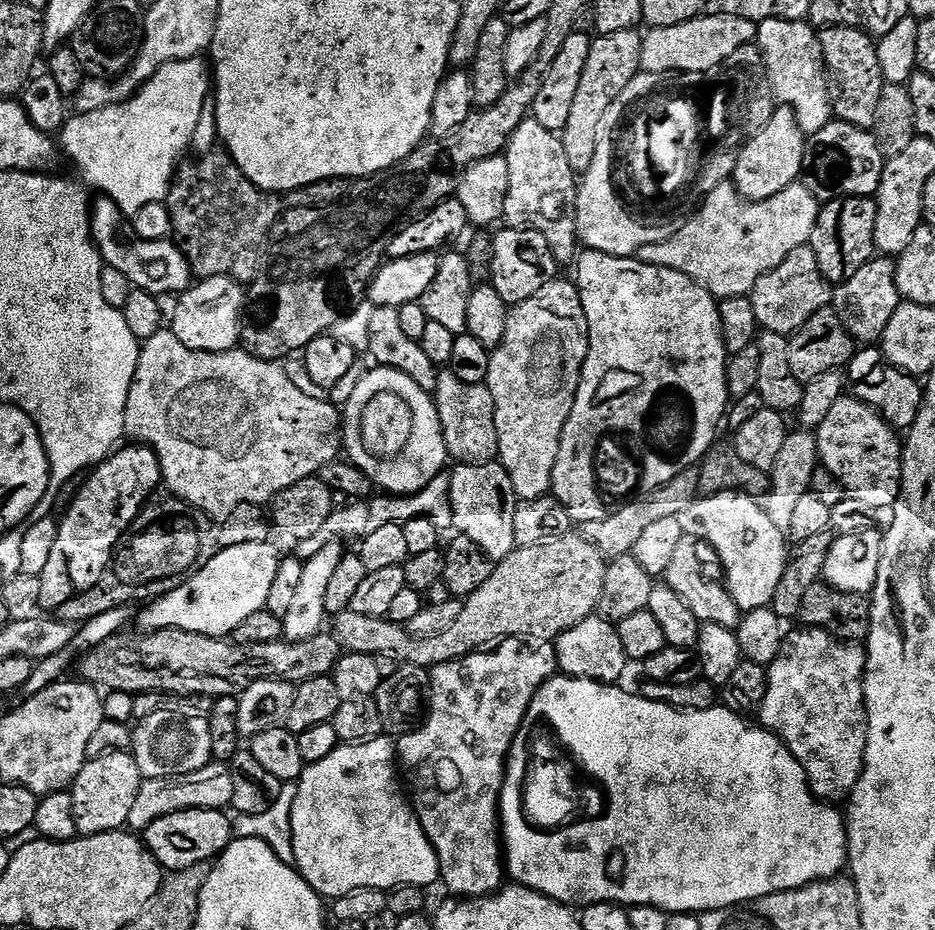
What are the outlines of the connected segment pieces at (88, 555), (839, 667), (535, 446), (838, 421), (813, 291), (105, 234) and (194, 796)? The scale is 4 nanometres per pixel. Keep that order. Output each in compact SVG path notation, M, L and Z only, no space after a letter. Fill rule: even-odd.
M147 446L132 447L136 448L121 447L113 451L108 459L101 460L95 465L90 472L92 477L84 485L82 483L79 485L76 496L68 505L67 512L63 513L61 520L64 521L59 521L54 542L43 557L44 569L38 572L41 609L58 610L66 601L75 600L81 592L90 590L104 577L104 573L108 570L108 563L112 561L112 554L116 550L116 545L120 543L124 531L140 517L140 513L153 499L152 491L158 486L161 487L160 463L155 452Z
M800 627L804 628L798 629L797 632L796 629L789 631L786 642L778 654L778 658L774 658L774 662L767 665L768 689L766 690L765 701L762 702L759 708L758 720L768 731L776 733L787 744L788 749L794 754L794 758L798 758L798 762L803 766L804 772L808 775L808 783L812 785L812 792L816 797L824 802L847 801L851 797L853 788L860 781L860 775L864 769L866 738L868 737L868 711L864 708L864 667L868 658L865 649L859 643L845 642L827 628Z
M557 278L551 280L546 286L542 286L542 290L538 290L538 294L534 294L534 298L526 298L526 302L515 305L508 313L508 321L506 322L506 334L502 342L497 348L491 349L490 352L490 370L488 371L488 379L486 381L490 394L494 394L494 422L498 430L498 446L500 454L499 463L503 464L508 472L510 482L514 486L517 497L521 501L537 500L540 496L549 495L552 488L552 471L556 465L558 458L558 450L560 449L560 439L564 433L566 422L570 418L570 410L574 406L574 398L576 393L581 391L582 366L586 362L586 354L588 353L588 323L586 322L586 310L582 310L582 298L580 291L571 279L563 280Z
M841 398L833 402L830 406L830 410L825 414L824 421L818 425L815 429L814 435L816 437L816 451L818 453L818 460L821 465L832 466L828 464L836 463L840 467L840 472L838 471L838 476L841 481L847 482L849 480L852 484L857 484L858 487L864 488L864 492L872 500L888 500L891 501L893 497L897 495L900 491L900 477L902 475L902 440L898 437L897 429L893 428L883 416L880 415L876 409L869 406L869 404L863 404L860 400L855 398Z
M810 246L796 248L774 270L770 270L752 288L750 299L756 323L765 332L791 337L830 304L830 285L818 266L818 258Z
M104 199L108 200L100 200L97 204L95 201L90 212L92 239L100 252L101 261L107 267L126 274L133 289L148 292L154 297L165 298L164 296L172 295L175 297L177 294L187 292L194 283L192 267L188 265L186 257L178 254L175 243L171 239L140 240L135 234L129 234L127 231L124 233L120 229L121 217L118 215L115 199Z
M224 762L210 763L194 774L167 776L165 780L144 780L138 790L138 798L134 798L134 810L130 810L127 827L132 830L143 830L158 822L158 818L166 818L166 814L191 808L224 810L231 805L232 793L231 770Z

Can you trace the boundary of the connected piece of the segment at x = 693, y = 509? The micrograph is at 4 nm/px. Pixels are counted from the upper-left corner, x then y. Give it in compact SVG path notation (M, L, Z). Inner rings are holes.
M727 490L697 499L687 509L687 516L687 531L701 541L704 539L716 551L716 556L724 567L723 579L727 590L740 607L741 613L769 607L787 568L790 544L786 539L785 529L774 526L774 522L770 520L767 507L751 494Z

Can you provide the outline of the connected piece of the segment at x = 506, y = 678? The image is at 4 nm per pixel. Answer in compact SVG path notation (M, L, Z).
M509 638L499 641L495 648L496 652L481 650L431 669L434 699L430 711L416 731L406 733L398 740L398 764L410 789L410 803L417 816L426 818L423 821L424 831L440 863L440 880L456 898L491 896L505 883L500 791L504 785L508 752L526 718L526 710L534 694L544 681L558 672L555 643Z

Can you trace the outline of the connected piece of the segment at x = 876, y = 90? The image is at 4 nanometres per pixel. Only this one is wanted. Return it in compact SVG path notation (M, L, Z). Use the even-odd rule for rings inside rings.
M825 28L818 39L820 56L834 89L830 103L835 119L845 120L845 125L853 128L871 129L876 123L878 102L886 87L873 37L860 28Z

